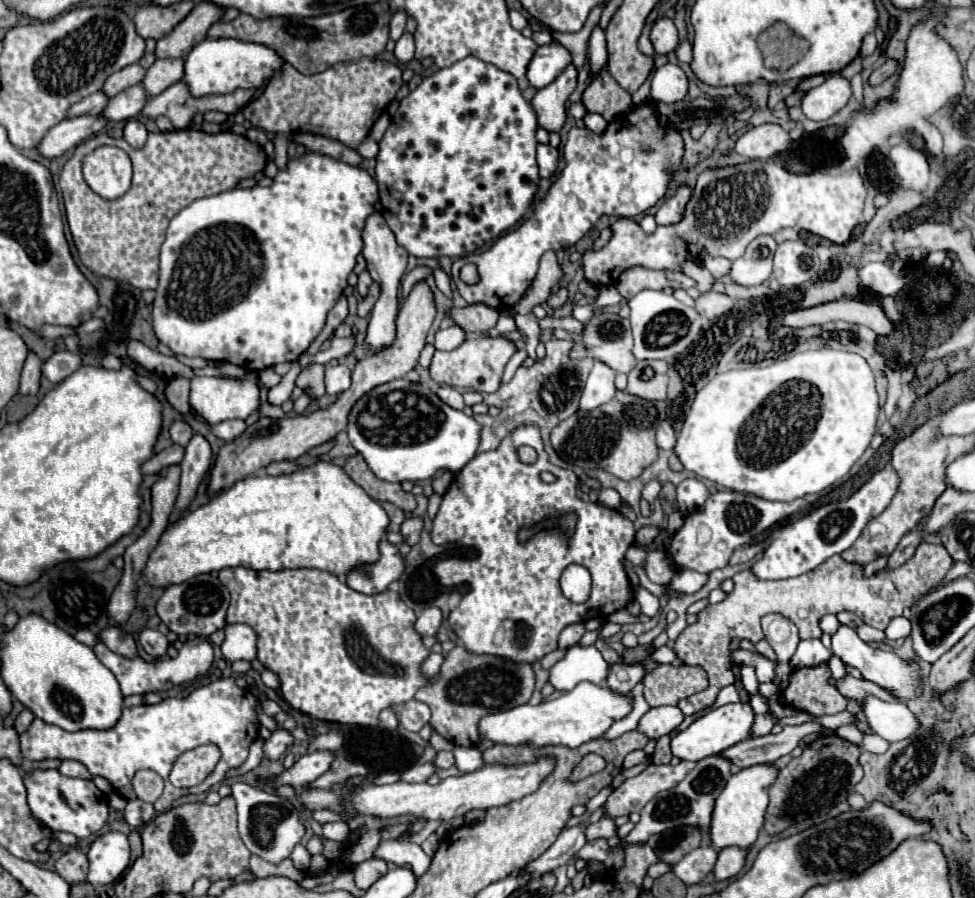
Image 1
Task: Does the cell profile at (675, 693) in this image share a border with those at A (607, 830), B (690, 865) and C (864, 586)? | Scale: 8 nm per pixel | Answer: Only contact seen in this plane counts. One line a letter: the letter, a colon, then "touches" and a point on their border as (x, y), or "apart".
A: apart
B: apart
C: touches (706, 678)

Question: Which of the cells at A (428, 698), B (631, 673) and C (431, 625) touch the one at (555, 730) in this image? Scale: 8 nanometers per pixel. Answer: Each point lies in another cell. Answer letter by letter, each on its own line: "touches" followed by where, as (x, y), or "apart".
A: touches (493, 712)
B: touches (614, 691)
C: apart

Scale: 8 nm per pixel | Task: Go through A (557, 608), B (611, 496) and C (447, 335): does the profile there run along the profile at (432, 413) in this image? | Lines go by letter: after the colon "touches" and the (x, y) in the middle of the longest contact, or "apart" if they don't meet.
A: touches (465, 464)
B: apart
C: apart

